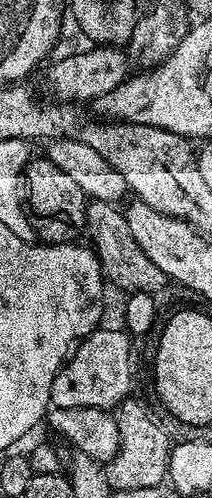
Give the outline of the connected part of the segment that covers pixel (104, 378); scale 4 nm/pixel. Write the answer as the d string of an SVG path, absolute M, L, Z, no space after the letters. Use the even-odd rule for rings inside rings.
M99 327L73 346L63 366L52 379L50 404L55 409L92 407L113 410L127 400L130 393L130 341L121 328Z

